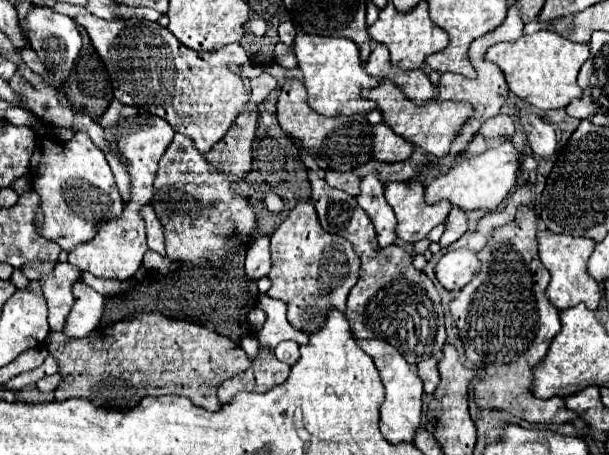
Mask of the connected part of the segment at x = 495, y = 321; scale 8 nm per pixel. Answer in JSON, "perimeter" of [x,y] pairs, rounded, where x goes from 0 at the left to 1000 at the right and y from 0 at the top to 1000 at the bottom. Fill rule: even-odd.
{"perimeter":[[[854,451],[847,481],[841,490],[831,490],[824,499],[814,499],[801,534],[785,552],[788,565],[788,600],[742,657],[739,666],[739,692],[752,719],[752,736],[762,754],[762,771],[772,798],[785,798],[798,815],[798,829],[778,851],[778,886],[785,899],[824,899],[824,903],[844,903],[854,890],[854,921],[867,930],[933,930],[946,916],[943,903],[929,899],[926,881],[920,873],[906,877],[880,877],[870,864],[874,846],[874,807],[883,802],[910,736],[920,727],[920,701],[916,684],[903,670],[897,657],[897,631],[903,618],[903,600],[883,569],[883,530],[880,530],[883,486],[870,455]]]}

